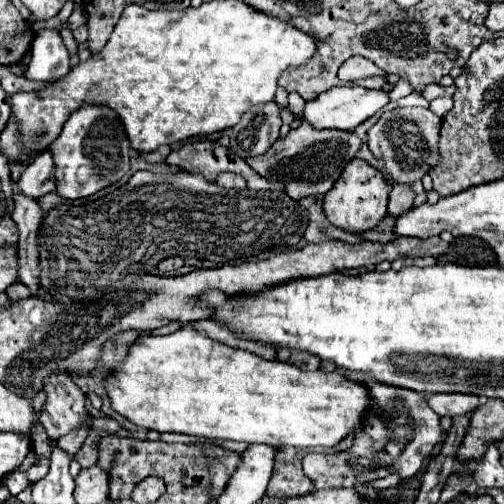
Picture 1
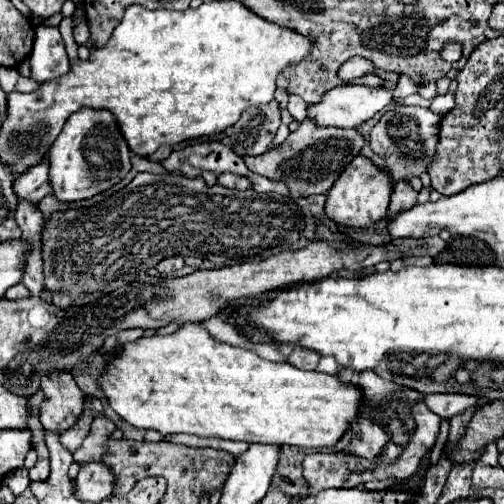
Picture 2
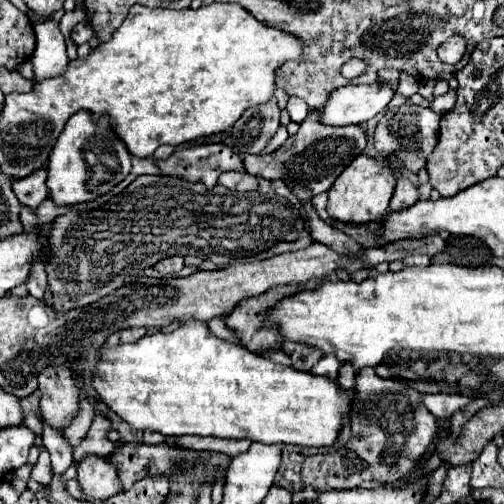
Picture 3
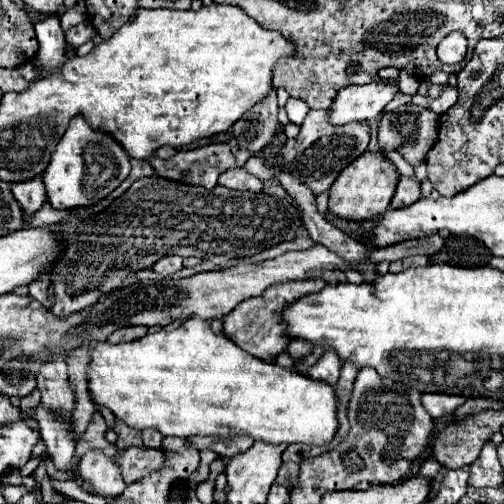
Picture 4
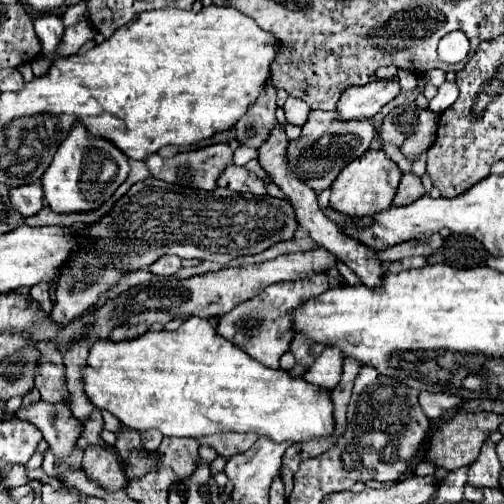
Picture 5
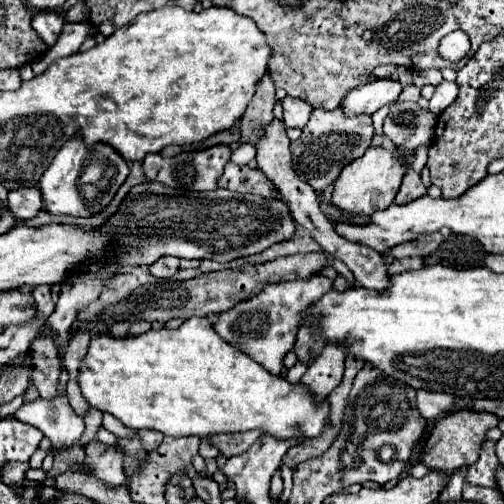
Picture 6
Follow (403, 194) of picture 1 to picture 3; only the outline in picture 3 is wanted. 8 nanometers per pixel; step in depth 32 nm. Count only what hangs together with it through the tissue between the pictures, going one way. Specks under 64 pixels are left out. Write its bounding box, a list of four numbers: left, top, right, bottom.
[390,178,418,210]

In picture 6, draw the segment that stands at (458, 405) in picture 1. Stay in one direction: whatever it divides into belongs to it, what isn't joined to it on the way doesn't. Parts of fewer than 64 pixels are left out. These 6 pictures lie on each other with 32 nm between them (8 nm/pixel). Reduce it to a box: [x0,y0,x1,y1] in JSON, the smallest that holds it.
[418,390,456,420]

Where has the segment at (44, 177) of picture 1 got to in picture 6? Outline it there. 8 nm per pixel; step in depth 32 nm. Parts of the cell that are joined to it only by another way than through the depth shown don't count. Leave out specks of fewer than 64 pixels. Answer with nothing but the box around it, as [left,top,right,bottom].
[8,184,42,220]

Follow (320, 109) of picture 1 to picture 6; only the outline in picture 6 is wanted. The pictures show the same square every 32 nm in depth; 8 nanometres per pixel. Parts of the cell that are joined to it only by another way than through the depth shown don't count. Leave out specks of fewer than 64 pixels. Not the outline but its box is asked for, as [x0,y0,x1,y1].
[340,78,402,116]

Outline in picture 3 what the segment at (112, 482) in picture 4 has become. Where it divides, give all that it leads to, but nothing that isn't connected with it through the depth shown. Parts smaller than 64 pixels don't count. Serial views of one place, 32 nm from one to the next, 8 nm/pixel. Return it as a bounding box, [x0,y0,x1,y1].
[76,458,122,500]

